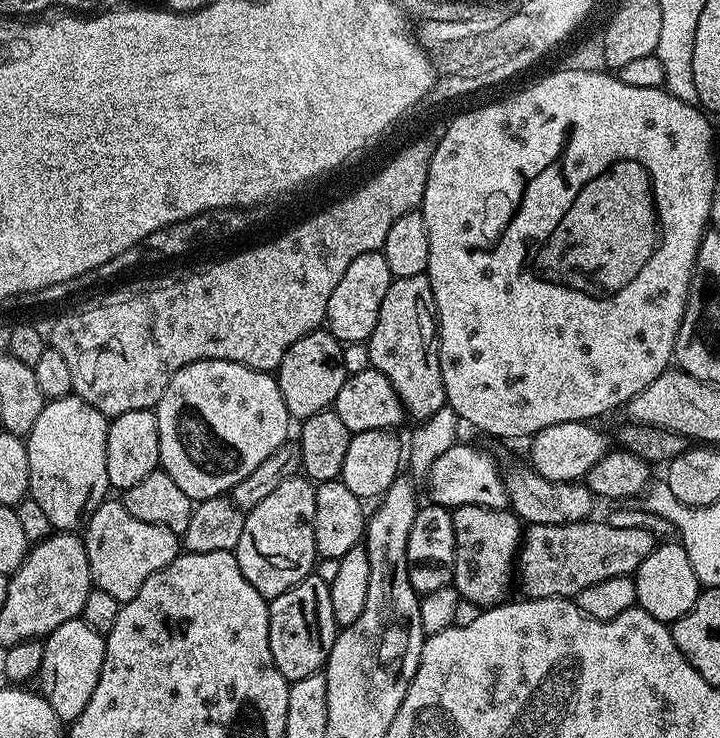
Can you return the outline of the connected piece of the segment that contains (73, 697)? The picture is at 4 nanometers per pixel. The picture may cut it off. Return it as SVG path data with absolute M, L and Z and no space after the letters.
M79 618L58 626L58 630L44 640L38 688L61 722L76 720L78 714L86 710L86 702L90 702L90 694L94 694L94 686L98 686L98 674L102 674L104 642L105 637L90 630Z

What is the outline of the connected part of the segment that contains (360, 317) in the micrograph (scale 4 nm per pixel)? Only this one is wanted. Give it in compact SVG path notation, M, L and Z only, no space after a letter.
M383 251L358 254L358 258L346 266L346 274L342 274L338 286L334 286L334 294L330 294L327 331L344 344L366 342L374 326L378 326L378 310L382 310L382 298L386 298L386 290L390 290L393 279Z

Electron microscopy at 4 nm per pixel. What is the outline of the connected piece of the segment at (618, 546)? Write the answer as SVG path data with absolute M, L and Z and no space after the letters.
M596 518L579 520L573 524L529 524L523 529L520 550L518 553L518 584L524 587L525 597L554 598L563 596L575 598L586 586L594 586L594 582L614 578L615 576L632 576L641 562L657 546L652 540L653 533L639 528L619 528L607 522L599 524Z

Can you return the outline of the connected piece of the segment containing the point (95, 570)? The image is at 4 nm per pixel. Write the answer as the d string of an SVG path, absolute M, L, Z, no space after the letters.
M105 498L98 510L94 510L83 529L82 539L93 585L118 598L123 606L136 597L138 590L142 590L146 578L181 555L182 540L177 533L166 530L166 526L154 526L150 522L142 522L142 518L134 518L119 499L112 499Z

